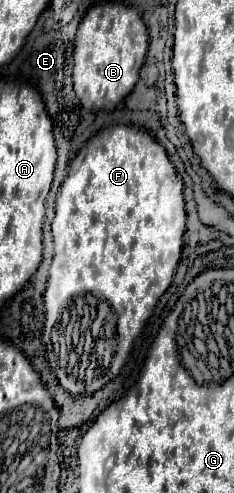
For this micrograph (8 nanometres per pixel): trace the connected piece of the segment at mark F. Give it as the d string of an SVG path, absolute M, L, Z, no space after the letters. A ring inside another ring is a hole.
M112 125L100 129L94 137L86 141L86 145L76 153L76 157L70 161L68 175L60 187L60 195L56 197L56 217L52 223L54 233L54 259L50 265L50 277L48 277L48 289L46 289L46 325L42 331L42 341L46 345L48 363L54 375L58 377L60 385L72 393L72 395L90 395L98 389L102 389L110 379L114 379L122 365L128 359L128 353L132 349L134 339L140 335L142 325L152 315L158 299L168 289L172 275L178 267L180 253L182 253L182 237L186 231L186 209L184 209L184 181L170 163L164 147L150 135L146 129L136 129L134 125Z

